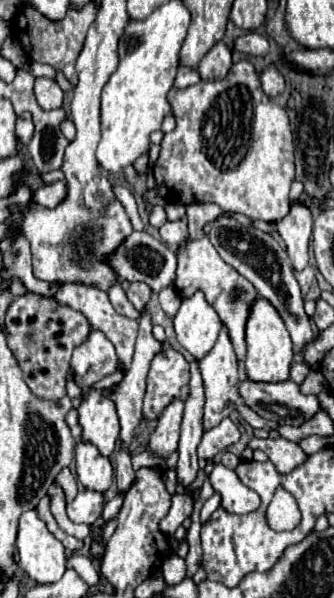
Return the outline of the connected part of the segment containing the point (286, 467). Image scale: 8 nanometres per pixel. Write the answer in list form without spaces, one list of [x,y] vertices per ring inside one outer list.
[[[252,439],[250,441],[250,449],[262,449],[268,459],[276,465],[276,471],[280,475],[288,475],[290,471],[294,471],[298,465],[302,465],[308,455],[302,451],[302,447],[298,443],[292,443],[288,439]]]

